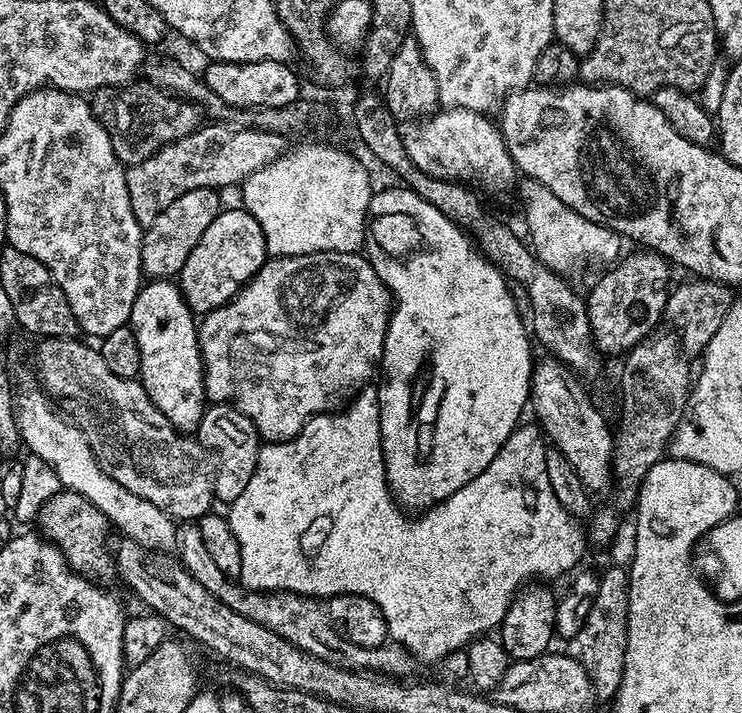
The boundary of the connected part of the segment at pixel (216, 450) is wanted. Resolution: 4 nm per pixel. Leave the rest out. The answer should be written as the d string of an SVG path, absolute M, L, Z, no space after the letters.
M209 403L204 409L204 416L196 428L195 435L201 444L214 457L218 467L214 472L212 491L217 501L231 502L246 490L250 474L256 469L256 459L262 447L262 441L256 434L256 427L246 414L242 414L233 404Z

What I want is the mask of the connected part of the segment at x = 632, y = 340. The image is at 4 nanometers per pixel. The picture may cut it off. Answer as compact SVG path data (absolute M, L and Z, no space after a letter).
M636 250L633 256L625 255L617 268L612 268L596 285L592 288L592 293L587 293L588 318L590 330L592 331L592 343L596 346L597 353L620 352L627 353L638 341L644 339L649 332L657 327L656 323L661 323L664 307L668 301L670 283L668 284L669 261L665 260L657 252L651 250Z

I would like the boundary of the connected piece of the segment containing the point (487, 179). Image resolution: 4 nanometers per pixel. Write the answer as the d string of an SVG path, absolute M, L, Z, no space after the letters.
M446 108L411 122L399 129L404 152L426 174L439 180L477 180L488 192L504 192L517 183L518 169L500 136L500 129L482 112L465 108Z

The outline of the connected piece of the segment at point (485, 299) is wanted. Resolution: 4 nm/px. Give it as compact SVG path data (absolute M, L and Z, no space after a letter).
M406 187L388 188L371 197L368 202L368 219L366 221L366 244L368 249L366 255L372 263L384 287L388 289L389 297L394 301L390 308L388 325L384 331L384 353L380 359L382 376L384 381L378 384L378 395L380 398L380 441L384 451L384 473L388 479L388 488L397 504L409 506L408 504L424 504L420 506L431 506L439 504L441 500L450 498L466 482L470 482L474 476L482 474L486 470L488 461L495 458L498 450L510 438L510 434L521 423L524 408L529 407L530 393L532 391L532 356L533 341L530 339L526 320L520 317L516 309L516 300L512 297L509 281L505 273L495 268L490 261L483 256L480 249L475 247L467 232L462 231L442 210L434 210L430 202L418 198L416 192L411 192Z

